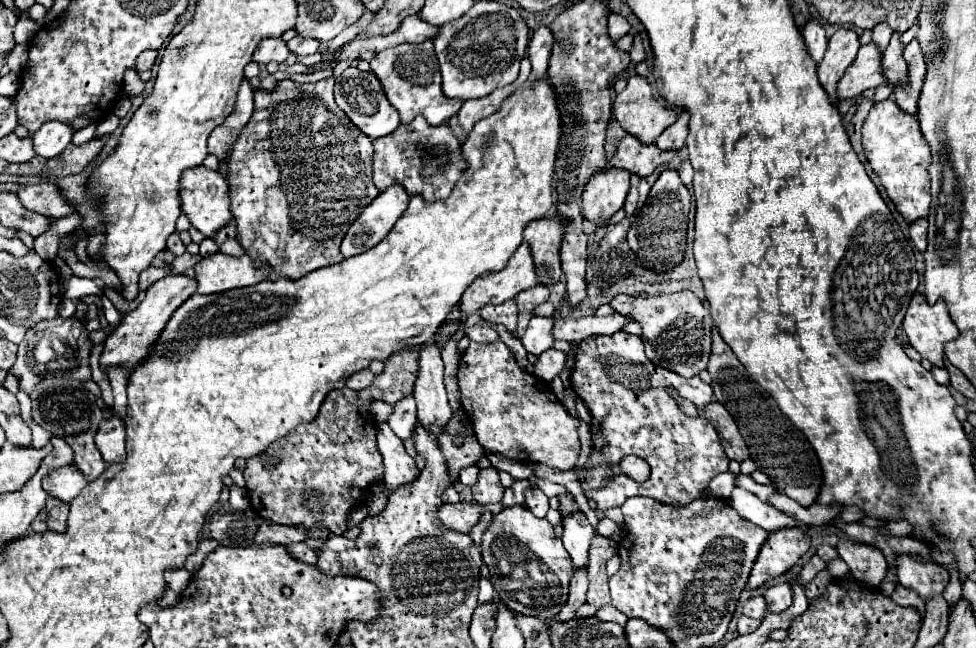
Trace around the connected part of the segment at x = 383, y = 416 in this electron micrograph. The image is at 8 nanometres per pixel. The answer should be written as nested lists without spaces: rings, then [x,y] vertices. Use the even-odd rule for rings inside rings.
[[[385,402],[371,404],[371,414],[375,416],[377,422],[387,422],[387,418],[389,418],[391,412],[393,412],[393,406],[391,404],[385,404]]]

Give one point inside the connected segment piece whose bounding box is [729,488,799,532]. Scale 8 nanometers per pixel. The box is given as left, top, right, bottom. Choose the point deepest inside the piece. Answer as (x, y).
(749, 507)

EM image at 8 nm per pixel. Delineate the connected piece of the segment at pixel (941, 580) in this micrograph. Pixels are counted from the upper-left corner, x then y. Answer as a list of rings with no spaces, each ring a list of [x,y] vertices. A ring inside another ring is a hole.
[[[899,554],[895,564],[897,564],[899,582],[905,588],[915,590],[923,600],[935,594],[941,594],[949,584],[949,572],[939,564],[935,564],[933,560],[923,562],[923,560],[911,558],[909,554]]]

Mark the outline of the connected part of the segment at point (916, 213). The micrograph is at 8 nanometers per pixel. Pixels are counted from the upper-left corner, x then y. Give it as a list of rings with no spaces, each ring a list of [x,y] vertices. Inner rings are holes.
[[[893,100],[875,102],[865,124],[863,124],[863,148],[873,172],[881,178],[889,198],[893,200],[899,214],[911,224],[929,214],[931,194],[929,194],[929,164],[931,150],[923,140],[919,122],[915,116],[903,112]]]

